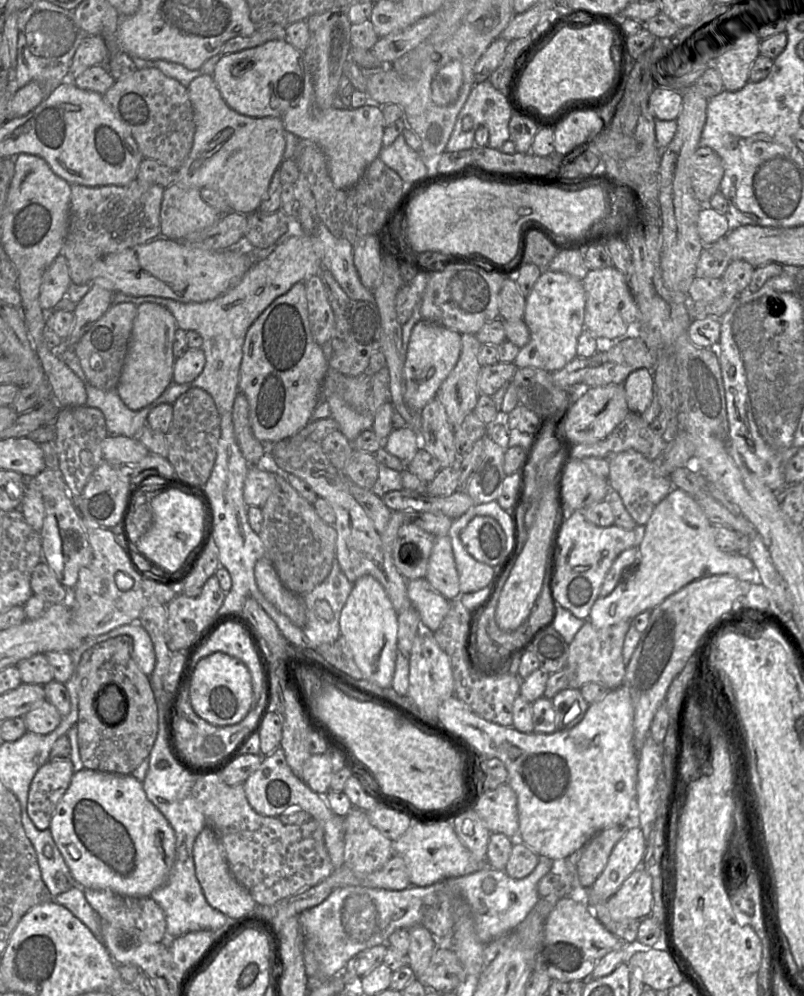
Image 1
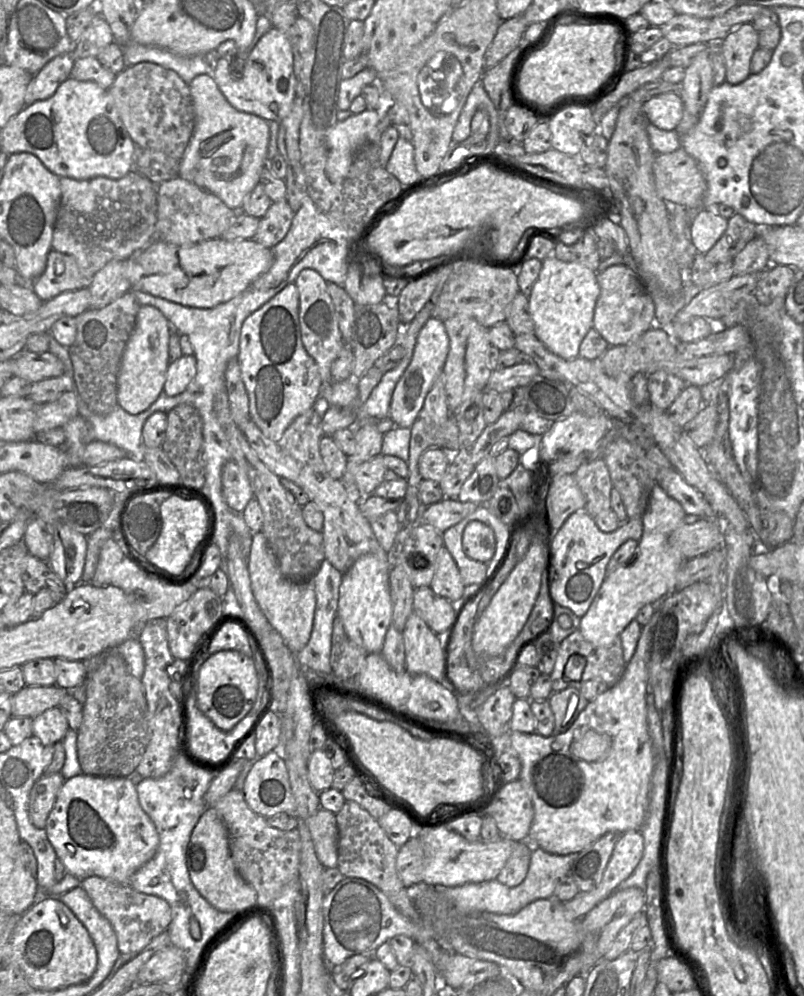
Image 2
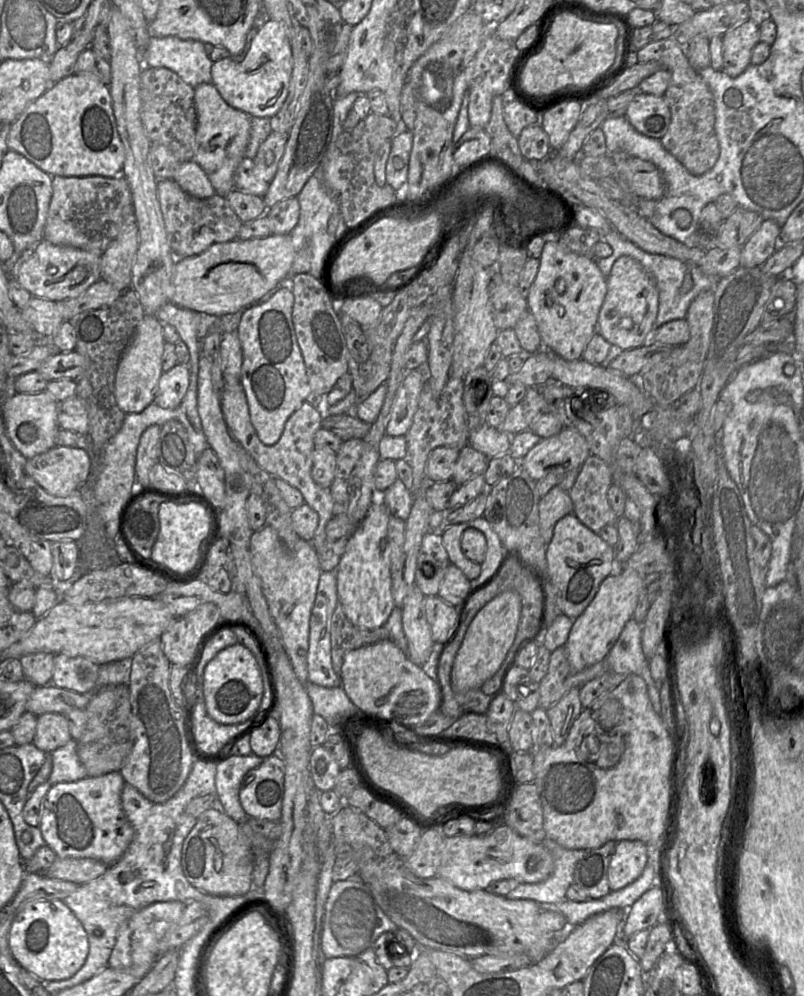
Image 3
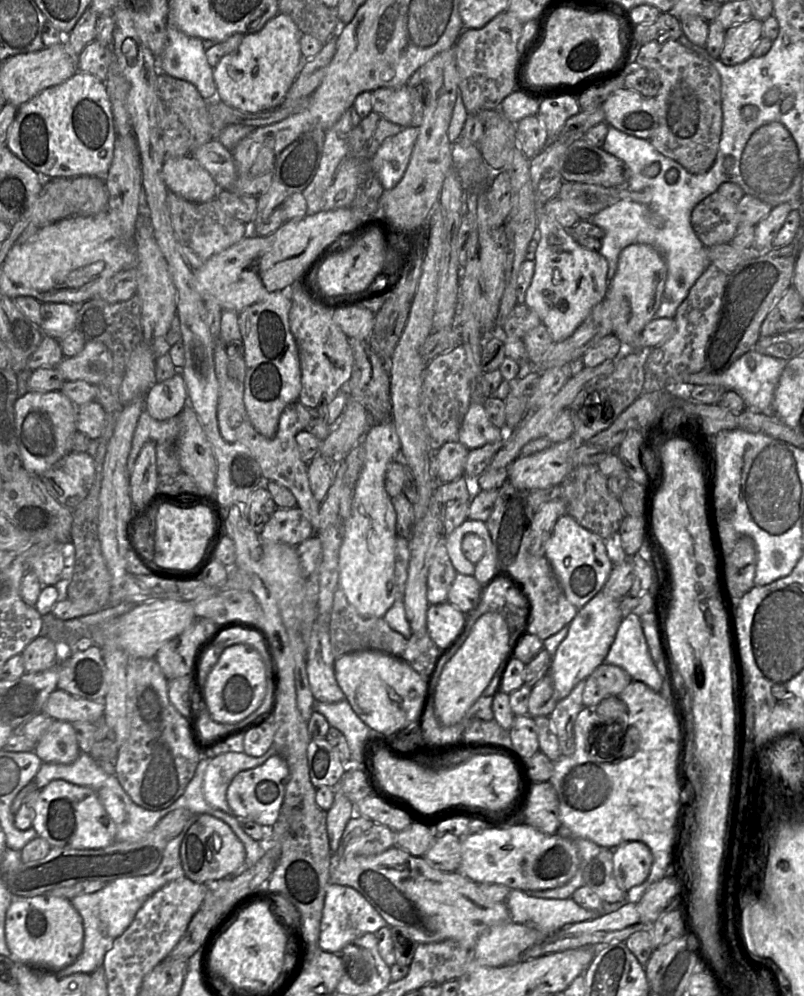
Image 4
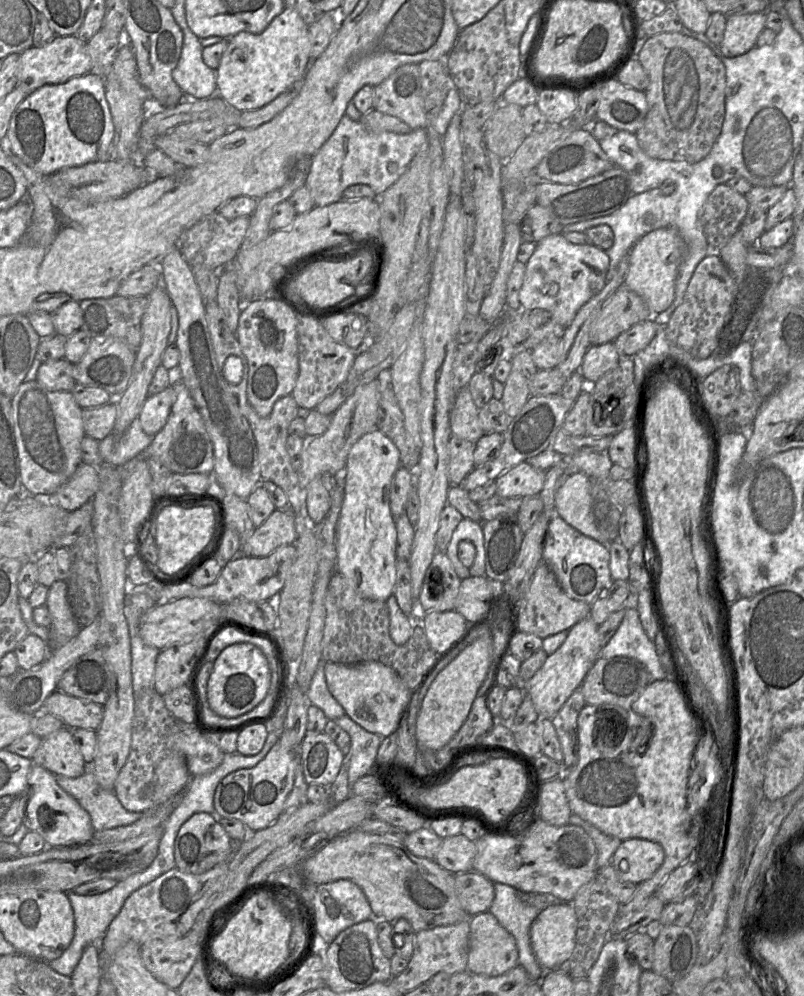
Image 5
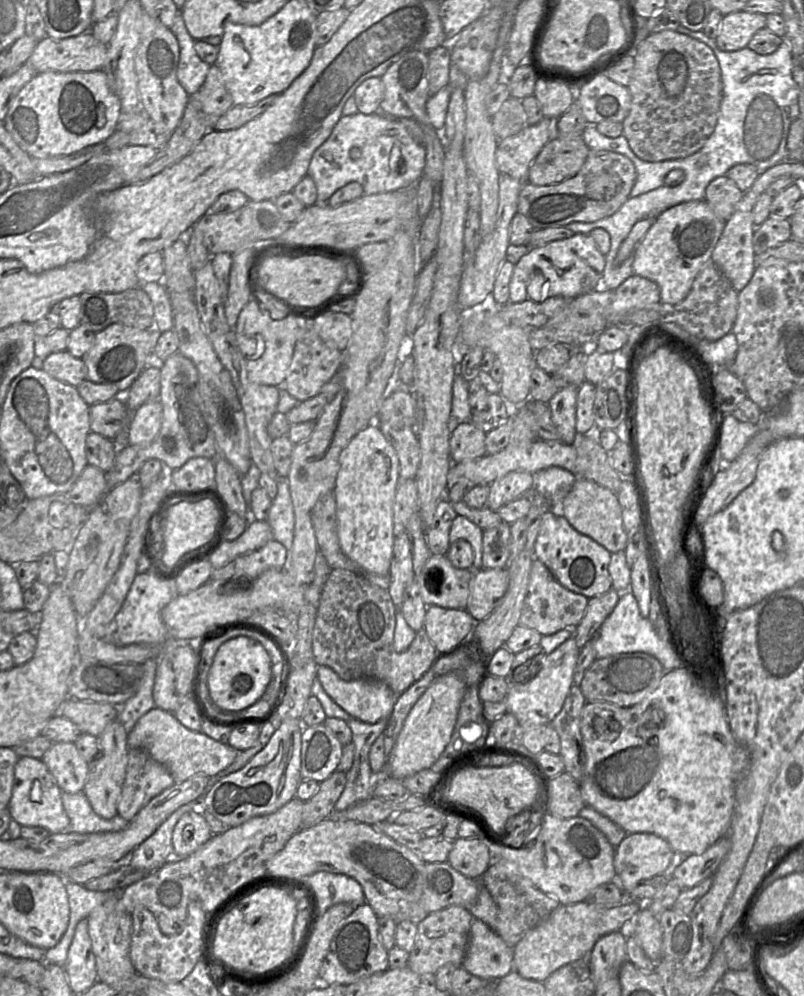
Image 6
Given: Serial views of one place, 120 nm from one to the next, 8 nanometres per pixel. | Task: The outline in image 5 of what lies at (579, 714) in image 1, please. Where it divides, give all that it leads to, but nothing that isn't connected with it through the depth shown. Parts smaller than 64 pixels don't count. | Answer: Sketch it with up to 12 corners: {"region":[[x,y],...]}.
{"region":[[579,686],[551,718],[564,770],[578,762]]}

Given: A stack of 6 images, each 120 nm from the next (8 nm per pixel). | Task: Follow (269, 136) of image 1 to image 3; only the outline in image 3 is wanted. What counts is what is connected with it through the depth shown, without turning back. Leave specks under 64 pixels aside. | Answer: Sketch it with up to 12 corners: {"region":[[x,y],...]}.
{"region":[[213,83],[194,88],[192,160],[216,194],[235,189],[251,117]]}

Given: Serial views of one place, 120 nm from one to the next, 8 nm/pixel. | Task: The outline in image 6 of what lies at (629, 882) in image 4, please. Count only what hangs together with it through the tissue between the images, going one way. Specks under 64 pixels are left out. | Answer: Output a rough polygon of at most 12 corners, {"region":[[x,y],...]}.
{"region":[[627,834],[614,855],[625,900],[673,856],[656,834]]}

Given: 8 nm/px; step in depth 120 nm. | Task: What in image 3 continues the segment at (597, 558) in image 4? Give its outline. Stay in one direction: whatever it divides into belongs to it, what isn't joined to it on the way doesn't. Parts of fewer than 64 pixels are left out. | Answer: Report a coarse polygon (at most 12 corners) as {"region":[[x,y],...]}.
{"region":[[573,513],[547,545],[557,605],[579,617],[615,549]]}

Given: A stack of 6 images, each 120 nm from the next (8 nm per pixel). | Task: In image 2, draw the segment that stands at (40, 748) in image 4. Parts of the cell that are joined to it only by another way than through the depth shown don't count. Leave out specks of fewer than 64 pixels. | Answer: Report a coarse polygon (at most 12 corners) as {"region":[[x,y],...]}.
{"region":[[58,707],[33,718],[33,736],[46,746],[63,741],[68,722]]}

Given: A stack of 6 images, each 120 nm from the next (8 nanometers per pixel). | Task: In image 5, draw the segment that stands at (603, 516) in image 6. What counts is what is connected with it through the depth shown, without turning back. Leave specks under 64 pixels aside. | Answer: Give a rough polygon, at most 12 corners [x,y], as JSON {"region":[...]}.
{"region":[[569,475],[555,494],[555,513],[609,548],[595,523],[593,478]]}

